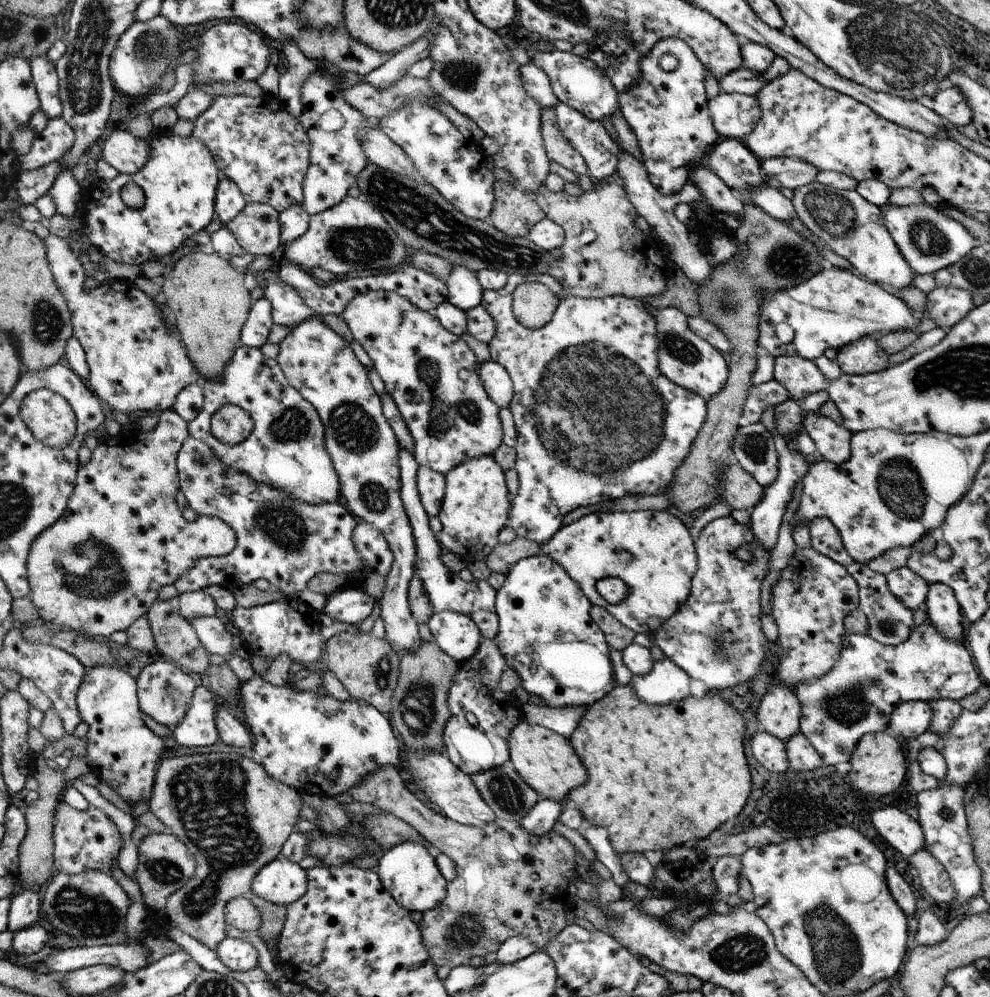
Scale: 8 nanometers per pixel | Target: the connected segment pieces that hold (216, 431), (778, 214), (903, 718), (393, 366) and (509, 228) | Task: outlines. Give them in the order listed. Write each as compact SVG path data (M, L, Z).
M221 406L211 416L211 432L220 442L241 443L253 429L253 418L240 406Z
M760 187L753 191L753 202L764 212L781 221L790 222L794 218L799 218L791 199L786 197L785 192L772 187Z
M906 701L892 706L888 726L902 738L915 739L929 730L933 715L928 701Z
M384 289L360 293L346 305L340 316L372 359L373 368L396 403L414 439L413 455L420 467L446 475L470 459L496 452L504 442L501 408L488 396L479 375L482 362L462 337L448 332L433 313L421 311L405 296Z
M508 182L493 184L496 199L490 223L511 237L525 237L542 219L546 219L544 209L522 190Z

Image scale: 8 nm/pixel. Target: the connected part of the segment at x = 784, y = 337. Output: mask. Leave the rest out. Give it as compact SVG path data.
M823 268L817 275L811 276L807 281L797 282L792 288L765 295L759 325L759 344L766 348L774 358L802 357L812 361L824 354L826 349L839 349L863 336L882 335L897 330L918 332L910 308L903 300L876 284L870 284L857 272Z

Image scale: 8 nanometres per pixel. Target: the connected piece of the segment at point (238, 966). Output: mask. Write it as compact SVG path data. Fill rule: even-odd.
M225 938L216 948L222 964L233 973L245 973L258 966L258 951L248 941Z

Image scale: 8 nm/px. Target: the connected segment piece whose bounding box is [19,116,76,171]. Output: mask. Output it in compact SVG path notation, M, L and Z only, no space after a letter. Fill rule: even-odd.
M61 116L57 119L52 119L42 134L36 134L30 151L26 155L19 155L20 169L22 171L33 171L51 165L61 158L61 156L64 156L65 152L69 151L75 142L76 136L73 127Z

